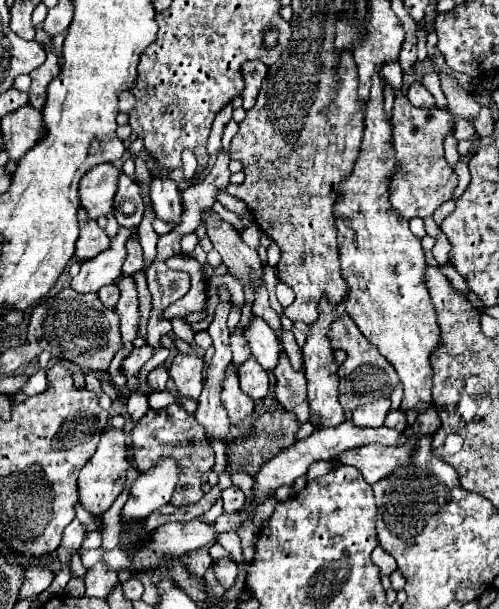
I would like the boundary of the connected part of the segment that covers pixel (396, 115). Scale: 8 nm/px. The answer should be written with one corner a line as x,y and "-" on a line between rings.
396,91
392,109
392,145
398,161
398,173
390,179
390,203
404,217
428,217
444,201
448,201
456,189
456,173
448,167
444,158
444,137
450,133
454,115
448,107
414,107
406,95

